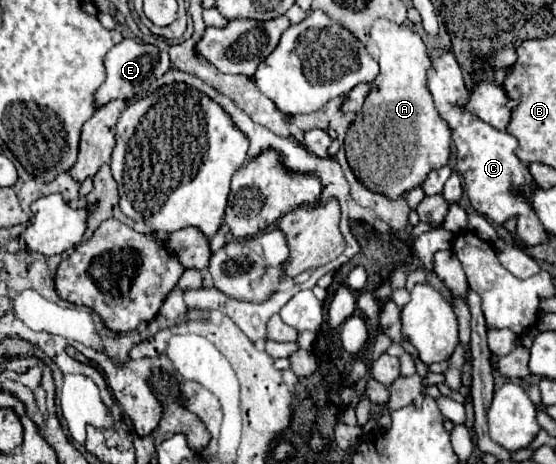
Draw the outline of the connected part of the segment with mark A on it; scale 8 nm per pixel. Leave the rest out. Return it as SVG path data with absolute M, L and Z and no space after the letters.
M378 19L372 25L372 41L380 51L380 75L372 81L372 91L364 101L362 113L354 119L346 133L344 151L356 177L376 193L386 193L386 197L402 197L410 189L422 185L430 171L440 169L450 159L452 129L438 115L432 93L428 89L428 69L432 69L432 59L422 37L406 25L396 25L386 19Z

